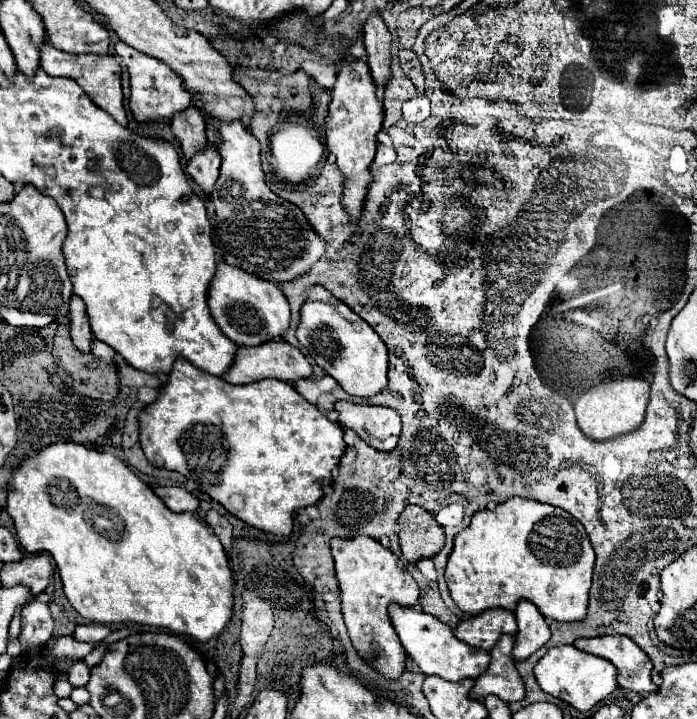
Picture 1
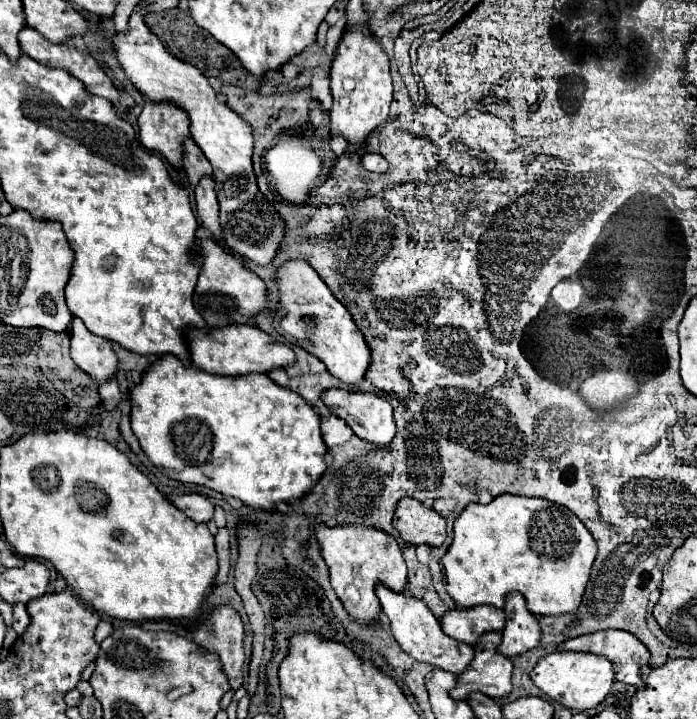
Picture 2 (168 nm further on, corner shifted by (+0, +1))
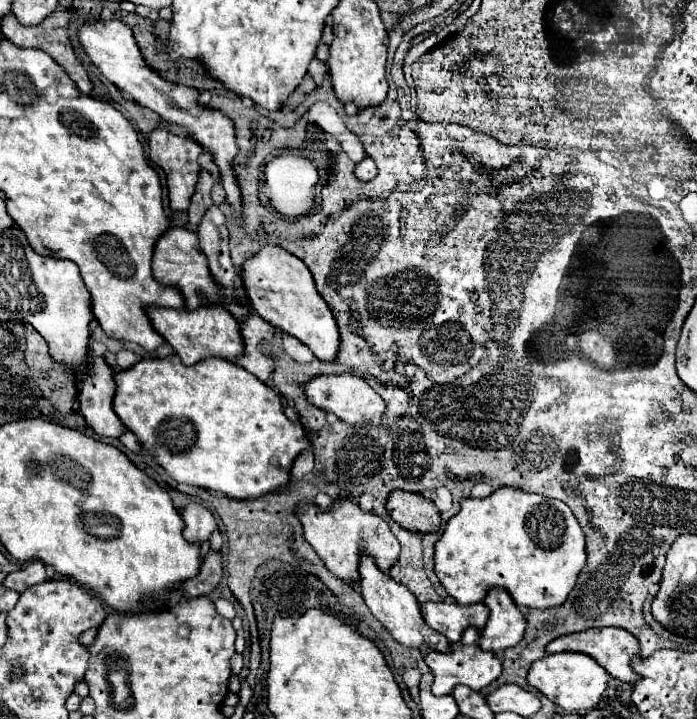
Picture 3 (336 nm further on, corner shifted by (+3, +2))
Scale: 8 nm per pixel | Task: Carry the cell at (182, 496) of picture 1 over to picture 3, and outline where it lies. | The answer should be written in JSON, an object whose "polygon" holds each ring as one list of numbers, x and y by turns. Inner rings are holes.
{"polygon":[[201,503,187,505,181,511,181,515,183,515,183,521,185,521,183,533,185,533,187,541,203,543,205,539,209,539,209,535,217,527,217,521,215,521,213,513,205,505,201,505]]}

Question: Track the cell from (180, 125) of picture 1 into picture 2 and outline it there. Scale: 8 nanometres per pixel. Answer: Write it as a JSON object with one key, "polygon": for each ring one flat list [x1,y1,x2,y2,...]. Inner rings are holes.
{"polygon":[[188,138,184,144,184,168,186,168,186,176,188,176,192,190,196,188,196,182,200,182,200,178,212,176,210,162,202,154,202,150,194,144,192,138]]}

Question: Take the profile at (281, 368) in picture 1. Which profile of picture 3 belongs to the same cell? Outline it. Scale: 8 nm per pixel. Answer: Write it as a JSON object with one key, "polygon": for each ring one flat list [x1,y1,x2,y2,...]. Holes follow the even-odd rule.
{"polygon":[[149,307,149,319,159,335,175,349,181,357,183,365,195,365,197,361,209,357,221,357,227,361,235,361,243,355,245,343,239,333,239,323,233,319,229,311,221,309,163,309,163,307]]}

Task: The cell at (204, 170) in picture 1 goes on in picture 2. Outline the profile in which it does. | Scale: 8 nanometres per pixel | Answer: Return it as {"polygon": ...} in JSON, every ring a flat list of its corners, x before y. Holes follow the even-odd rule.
{"polygon":[[204,176,200,184,196,186,196,212,198,212,200,224,212,232,212,238,218,242,224,240,224,234,218,222,220,208,218,208,218,200,214,192,214,180,208,176]]}

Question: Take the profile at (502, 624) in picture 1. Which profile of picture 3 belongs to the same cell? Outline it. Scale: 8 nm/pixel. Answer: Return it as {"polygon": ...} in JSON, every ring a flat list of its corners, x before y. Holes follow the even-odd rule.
{"polygon":[[425,603,421,605,421,613,431,629,445,635,451,643,461,639,461,633,467,627,477,627,487,623,489,609,485,603,473,605,457,605,457,603]]}

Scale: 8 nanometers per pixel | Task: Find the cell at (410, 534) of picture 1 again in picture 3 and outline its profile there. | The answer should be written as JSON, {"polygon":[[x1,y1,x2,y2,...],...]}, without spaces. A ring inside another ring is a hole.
{"polygon":[[393,491,387,499,387,513,397,525,413,533,437,533,441,525,435,503,419,493]]}

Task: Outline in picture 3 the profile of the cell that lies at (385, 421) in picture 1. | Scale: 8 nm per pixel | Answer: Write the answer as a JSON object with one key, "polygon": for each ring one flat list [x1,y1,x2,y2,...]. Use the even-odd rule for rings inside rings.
{"polygon":[[321,375,321,377,315,377,311,379,305,387,305,395,307,399,327,411,327,413,335,413,341,421,349,423,349,425,373,425,373,427,379,427,381,425,381,419,385,415,385,401,369,387,367,381,355,377,355,375]]}

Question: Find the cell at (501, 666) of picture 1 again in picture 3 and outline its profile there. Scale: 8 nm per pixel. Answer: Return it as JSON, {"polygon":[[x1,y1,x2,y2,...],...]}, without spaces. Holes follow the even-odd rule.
{"polygon":[[465,629,463,633,463,639,457,641,457,643,451,643,451,651,449,653,433,653,429,651,425,655,425,661,429,665,429,669,433,671,435,675,435,681,433,681,433,695,441,697,441,695,451,695,453,689,457,685,467,685,471,687,473,691,481,691,485,689,487,685,491,685,493,681,497,681,497,677,501,675,501,661,495,653,491,651,483,651,477,643,471,643,467,645,467,637,481,637,481,633,477,629]]}

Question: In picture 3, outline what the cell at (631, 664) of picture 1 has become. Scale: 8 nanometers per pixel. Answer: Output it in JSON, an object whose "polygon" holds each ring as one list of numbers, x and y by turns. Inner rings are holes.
{"polygon":[[603,627,603,629,587,629,581,633,571,633,571,635,563,635,557,637,555,641,551,641,547,645,547,653,561,653,561,651,581,651,591,655,593,659,599,661,599,665,605,667,605,671,615,677,621,679,625,683,635,683,639,677,637,673,631,669,631,659,635,655,639,655,639,641,625,629,615,629,615,627]]}

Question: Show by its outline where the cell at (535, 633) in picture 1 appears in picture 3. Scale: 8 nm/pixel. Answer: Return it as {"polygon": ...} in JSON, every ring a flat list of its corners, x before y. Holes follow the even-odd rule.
{"polygon":[[493,587,483,603,489,607,489,621,481,631,481,649,501,653,517,645,525,635,527,621,511,595,501,587]]}

